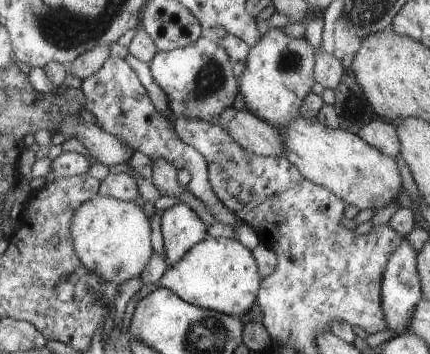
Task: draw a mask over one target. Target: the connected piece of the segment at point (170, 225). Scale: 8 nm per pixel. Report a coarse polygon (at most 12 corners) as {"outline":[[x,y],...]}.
{"outline":[[183,202],[161,215],[168,267],[209,234]]}

